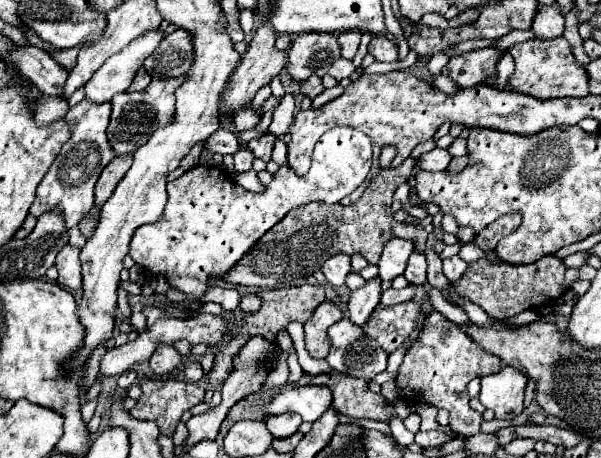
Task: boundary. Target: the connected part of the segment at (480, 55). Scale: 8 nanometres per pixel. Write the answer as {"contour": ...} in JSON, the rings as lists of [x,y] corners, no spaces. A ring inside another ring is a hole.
{"contour":[[[483,48],[477,52],[465,52],[449,60],[449,78],[461,88],[473,88],[485,84],[489,76],[497,76],[497,62],[505,52],[497,48]]]}

